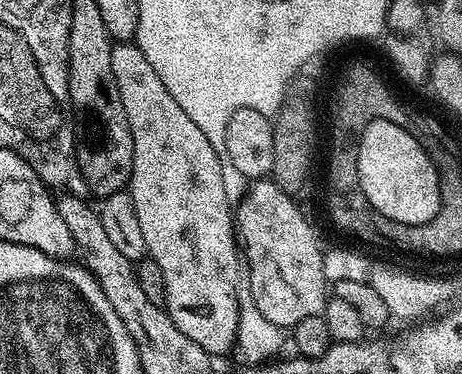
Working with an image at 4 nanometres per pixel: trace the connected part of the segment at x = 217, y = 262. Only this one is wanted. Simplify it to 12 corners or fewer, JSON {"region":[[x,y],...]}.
{"region":[[114,44],[127,191],[163,308],[228,354],[239,238],[215,147]]}

